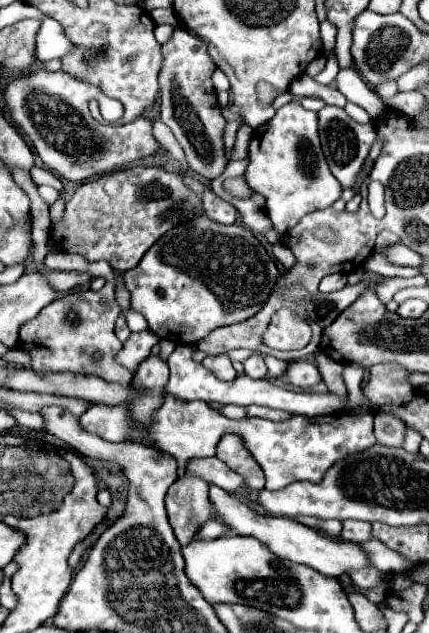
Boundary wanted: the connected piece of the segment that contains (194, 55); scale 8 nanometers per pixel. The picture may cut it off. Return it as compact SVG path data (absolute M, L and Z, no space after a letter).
M183 27L174 28L173 34L163 46L163 68L159 72L159 94L161 94L161 122L167 124L181 144L189 168L199 176L213 180L217 178L225 164L223 152L223 128L225 120L217 106L215 88L211 84L211 74L215 70L213 60L207 54L207 46L197 36Z

